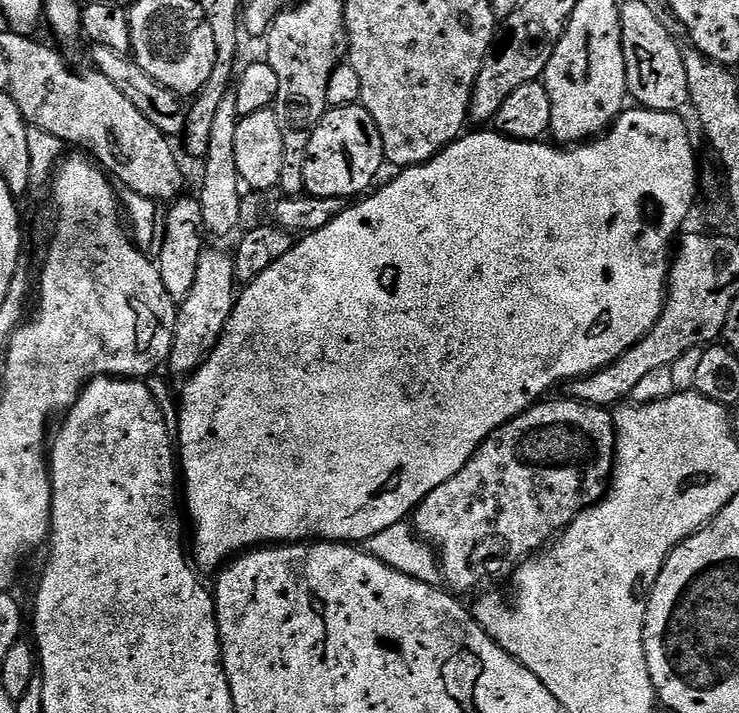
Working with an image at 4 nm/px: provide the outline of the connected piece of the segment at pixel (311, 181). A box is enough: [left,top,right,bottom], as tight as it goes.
[304,104,384,198]

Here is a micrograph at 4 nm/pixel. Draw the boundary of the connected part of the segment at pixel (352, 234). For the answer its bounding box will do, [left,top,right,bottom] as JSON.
[178,106,698,570]

